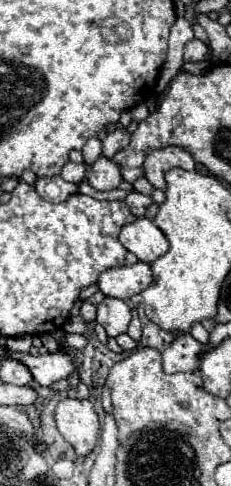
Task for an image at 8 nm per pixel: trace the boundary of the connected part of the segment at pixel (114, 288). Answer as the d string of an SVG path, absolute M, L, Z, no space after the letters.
M137 261L131 267L115 267L99 277L99 289L107 297L117 297L117 299L129 299L137 293L141 293L145 287L149 287L153 281L151 275L151 265Z

